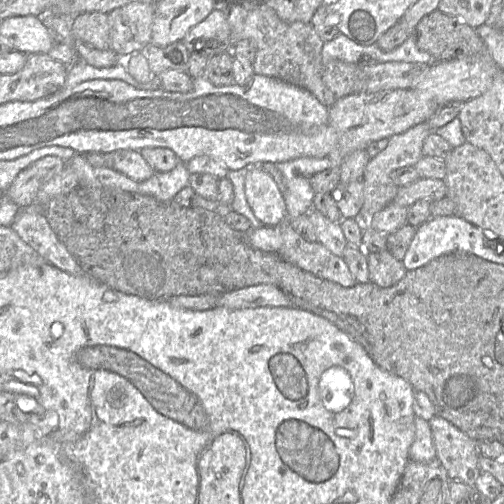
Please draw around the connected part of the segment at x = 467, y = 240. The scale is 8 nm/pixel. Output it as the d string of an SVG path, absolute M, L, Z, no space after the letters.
M458 215L431 217L416 228L403 258L408 271L424 266L441 255L459 253L459 248L476 253L476 241L484 231Z

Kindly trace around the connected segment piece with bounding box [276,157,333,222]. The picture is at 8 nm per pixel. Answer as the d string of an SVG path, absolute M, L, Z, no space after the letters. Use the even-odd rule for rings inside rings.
M301 157L277 163L276 166L285 182L286 220L293 222L312 209L315 192L310 183L311 177L333 167L333 163L327 157Z

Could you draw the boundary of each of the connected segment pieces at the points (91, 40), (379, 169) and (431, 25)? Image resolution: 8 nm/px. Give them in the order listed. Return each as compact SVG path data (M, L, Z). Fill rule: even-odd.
M83 12L70 20L70 28L76 39L100 49L110 49L108 15L100 12Z
M427 122L419 123L409 130L389 138L387 147L377 156L369 160L362 177L363 206L357 215L357 219L361 222L364 229L370 228L370 222L373 216L392 203L398 192L399 187L393 182L391 173L401 167L414 166L422 158L424 140L433 131L435 130L431 129Z
M436 10L425 16L415 27L417 46L429 53L434 61L455 60L478 55L486 48L476 29L459 18Z

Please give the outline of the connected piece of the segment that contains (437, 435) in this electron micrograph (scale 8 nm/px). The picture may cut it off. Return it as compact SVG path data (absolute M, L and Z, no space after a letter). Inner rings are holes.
M439 415L432 417L428 423L436 449L436 461L445 469L451 481L474 487L481 473L478 442Z

